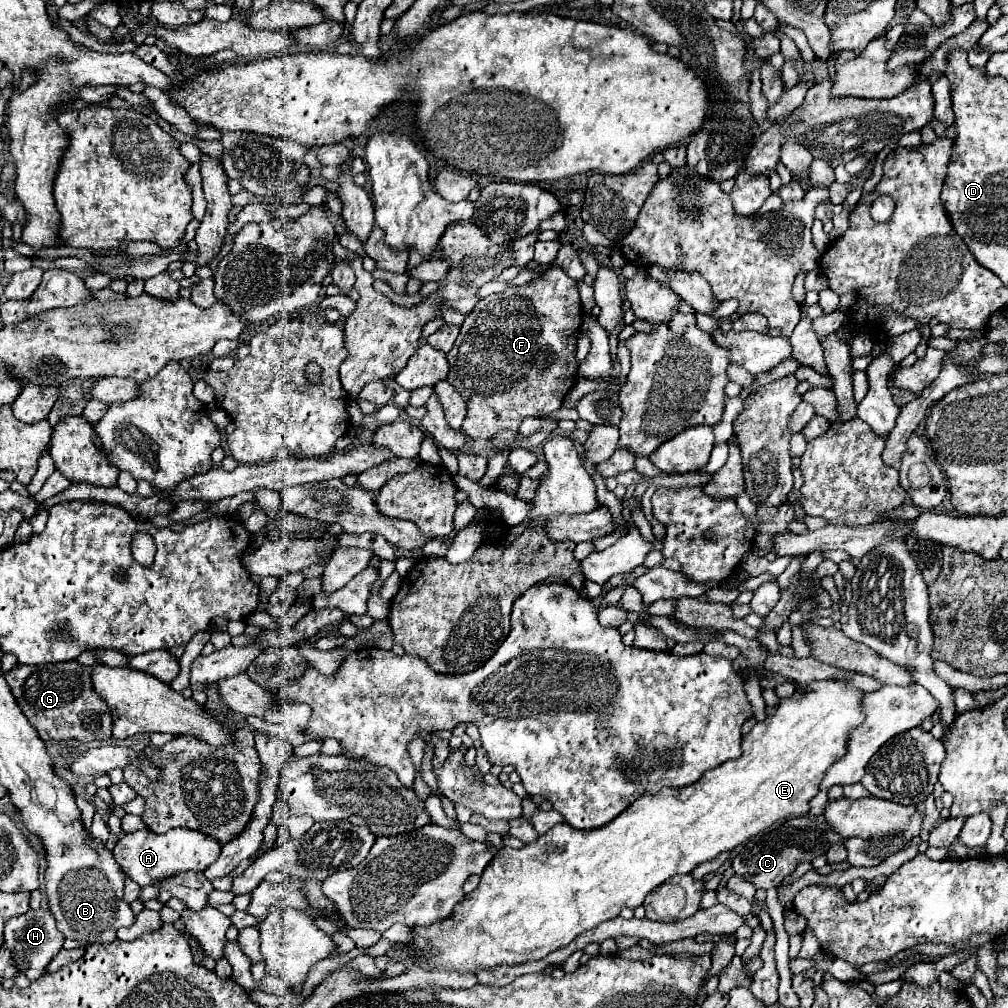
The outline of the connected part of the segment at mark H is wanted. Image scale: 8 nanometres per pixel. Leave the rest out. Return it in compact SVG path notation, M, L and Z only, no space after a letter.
M48 908L28 910L26 914L22 914L18 918L10 918L6 922L4 946L12 950L18 972L24 972L30 980L38 980L44 974L46 964L62 950L62 942L64 942L64 936L58 932L56 920Z

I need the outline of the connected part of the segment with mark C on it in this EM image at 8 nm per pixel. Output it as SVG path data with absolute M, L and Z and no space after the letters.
M798 816L788 818L782 824L750 838L746 844L738 848L738 854L732 858L732 868L736 874L742 874L748 882L752 882L756 888L768 890L782 884L786 876L790 876L800 862L810 862L816 856L828 852L828 848L834 842L842 842L842 836L834 834L830 826L820 816Z

